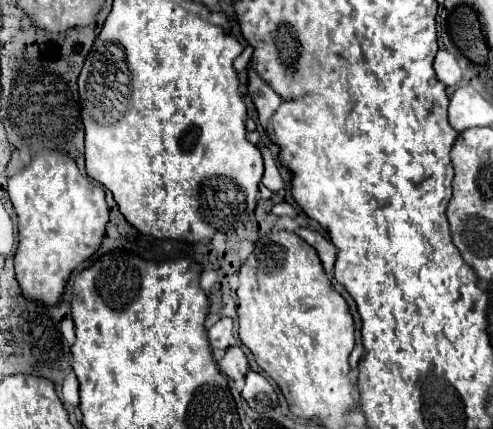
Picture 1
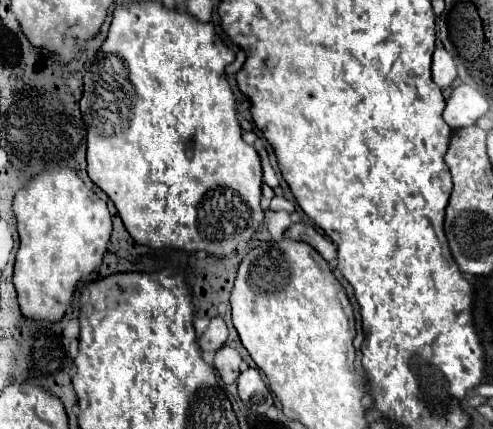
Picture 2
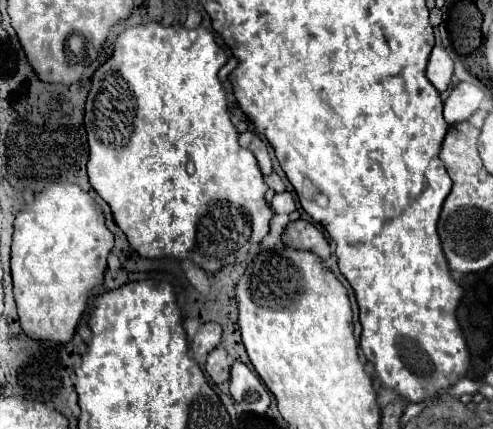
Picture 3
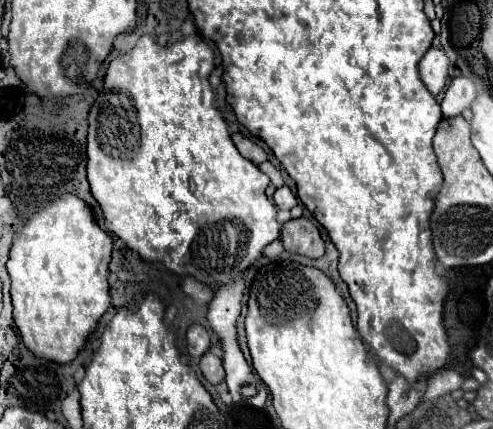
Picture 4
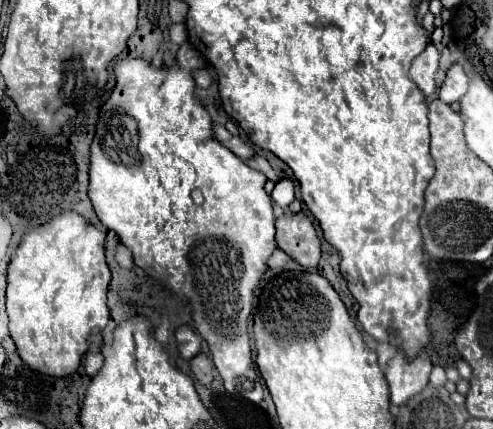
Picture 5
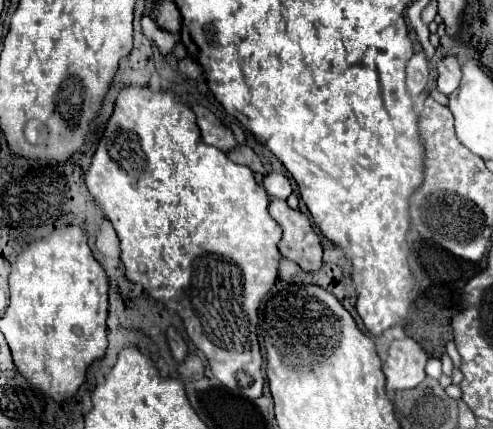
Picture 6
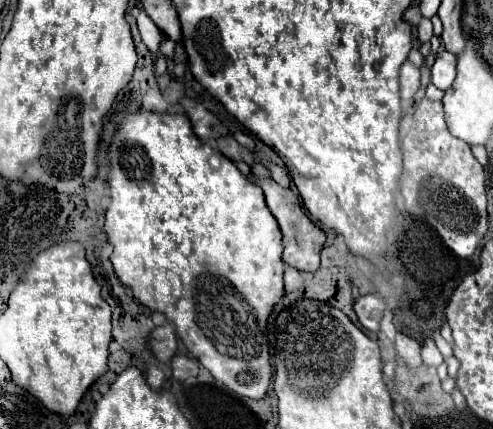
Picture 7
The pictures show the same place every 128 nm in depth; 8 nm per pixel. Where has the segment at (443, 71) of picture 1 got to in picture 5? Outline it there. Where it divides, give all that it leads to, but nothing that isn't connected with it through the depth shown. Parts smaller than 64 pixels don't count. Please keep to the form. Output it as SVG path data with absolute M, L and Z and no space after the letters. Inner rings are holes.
M428 44L426 50L414 58L410 66L410 78L418 84L418 88L424 92L424 96L434 96L436 94L436 70L440 62L440 52Z

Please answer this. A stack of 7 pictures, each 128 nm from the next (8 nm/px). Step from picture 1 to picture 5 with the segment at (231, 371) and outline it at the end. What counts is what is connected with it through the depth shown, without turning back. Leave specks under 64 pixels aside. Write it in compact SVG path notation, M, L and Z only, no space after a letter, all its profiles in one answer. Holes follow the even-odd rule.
M198 354L190 360L190 368L194 372L194 376L198 378L200 384L206 384L210 386L214 382L214 376L216 376L216 368L212 364L212 358L208 354Z

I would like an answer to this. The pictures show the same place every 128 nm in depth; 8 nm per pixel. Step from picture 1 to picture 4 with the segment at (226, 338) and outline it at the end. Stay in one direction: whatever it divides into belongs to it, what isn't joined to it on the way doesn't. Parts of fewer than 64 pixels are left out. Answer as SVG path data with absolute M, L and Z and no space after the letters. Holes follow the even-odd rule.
M192 324L186 332L186 338L188 338L188 354L192 356L192 362L198 362L200 356L208 352L212 346L210 330L204 328L202 324Z

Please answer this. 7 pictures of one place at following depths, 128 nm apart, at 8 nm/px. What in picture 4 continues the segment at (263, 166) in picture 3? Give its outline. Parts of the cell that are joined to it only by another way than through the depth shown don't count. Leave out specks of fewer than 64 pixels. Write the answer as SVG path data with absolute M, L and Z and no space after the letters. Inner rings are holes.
M238 132L238 134L232 134L232 140L234 140L238 152L240 152L244 158L252 160L254 164L262 164L262 162L268 160L268 154L264 152L264 148L258 146L256 142L252 142L248 136L244 136L244 134Z

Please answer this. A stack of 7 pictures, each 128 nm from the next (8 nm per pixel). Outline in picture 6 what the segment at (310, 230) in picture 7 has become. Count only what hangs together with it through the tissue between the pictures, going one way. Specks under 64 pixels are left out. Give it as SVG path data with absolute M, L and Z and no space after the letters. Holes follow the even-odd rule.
M270 200L270 216L280 224L284 236L278 250L284 258L296 262L302 270L314 272L322 266L322 246L308 216L292 210L286 200Z

